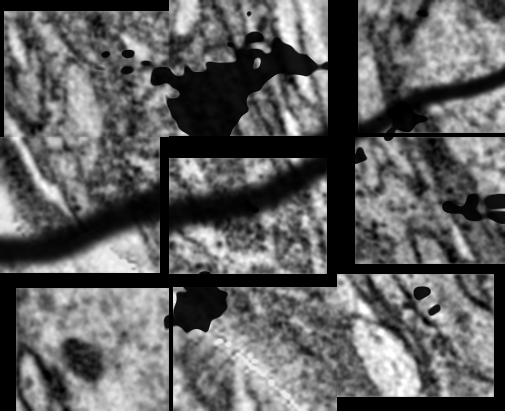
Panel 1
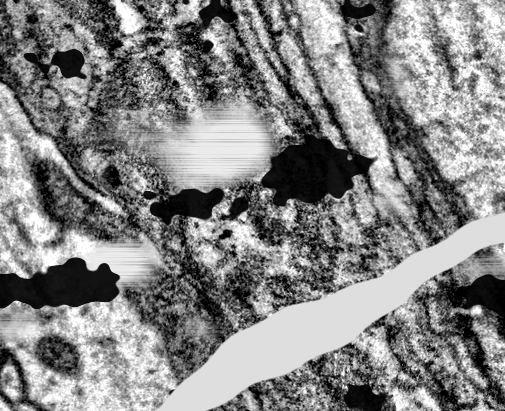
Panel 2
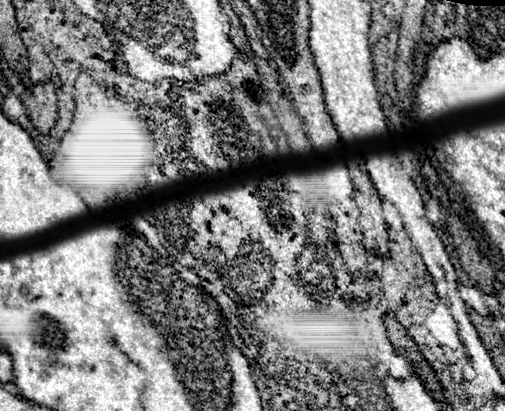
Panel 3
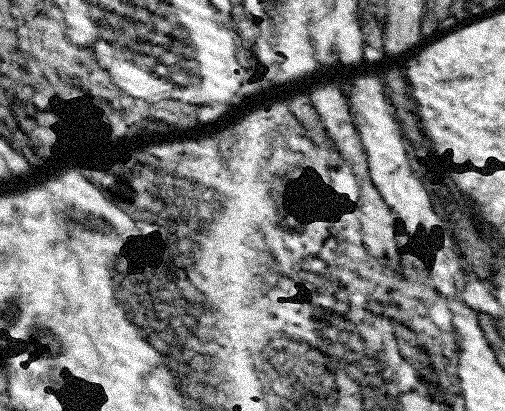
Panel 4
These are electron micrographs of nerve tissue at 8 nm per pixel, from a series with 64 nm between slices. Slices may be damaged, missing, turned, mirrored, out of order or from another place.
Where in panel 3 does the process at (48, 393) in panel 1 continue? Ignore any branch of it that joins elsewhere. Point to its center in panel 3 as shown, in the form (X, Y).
(1, 365)

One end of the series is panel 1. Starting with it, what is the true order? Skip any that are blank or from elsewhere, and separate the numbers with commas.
1, 2, 3, 4

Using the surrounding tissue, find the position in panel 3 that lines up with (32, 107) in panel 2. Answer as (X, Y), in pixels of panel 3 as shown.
(51, 152)

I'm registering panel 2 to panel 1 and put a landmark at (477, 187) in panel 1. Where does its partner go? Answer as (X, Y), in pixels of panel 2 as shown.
(467, 207)

